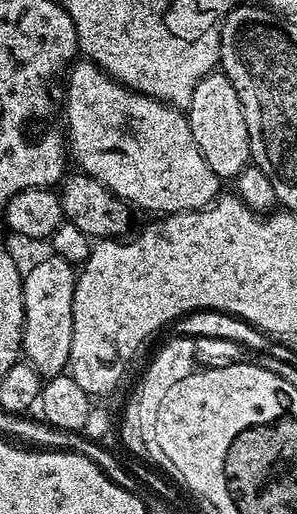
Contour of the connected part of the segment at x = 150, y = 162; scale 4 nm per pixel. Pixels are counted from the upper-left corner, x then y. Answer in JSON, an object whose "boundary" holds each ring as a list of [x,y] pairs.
{"boundary":[[[81,60],[68,71],[69,87],[65,90],[65,106],[63,102],[63,129],[67,135],[67,150],[78,162],[80,169],[84,173],[91,175],[95,180],[99,180],[113,194],[117,194],[121,199],[129,203],[130,207],[141,210],[154,210],[157,216],[168,216],[180,214],[187,210],[203,210],[210,205],[222,193],[223,182],[215,172],[211,172],[211,164],[203,160],[203,152],[199,152],[199,144],[191,136],[188,117],[178,107],[168,106],[166,102],[161,102],[158,98],[152,98],[146,94],[141,94],[137,90],[129,90],[121,82],[115,82],[110,74],[106,74],[100,66],[88,60]]]}

